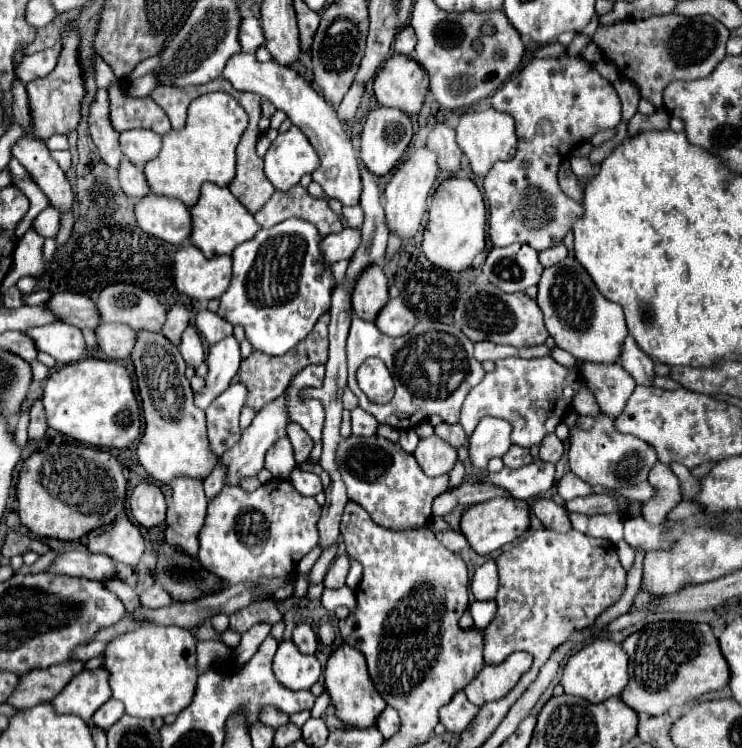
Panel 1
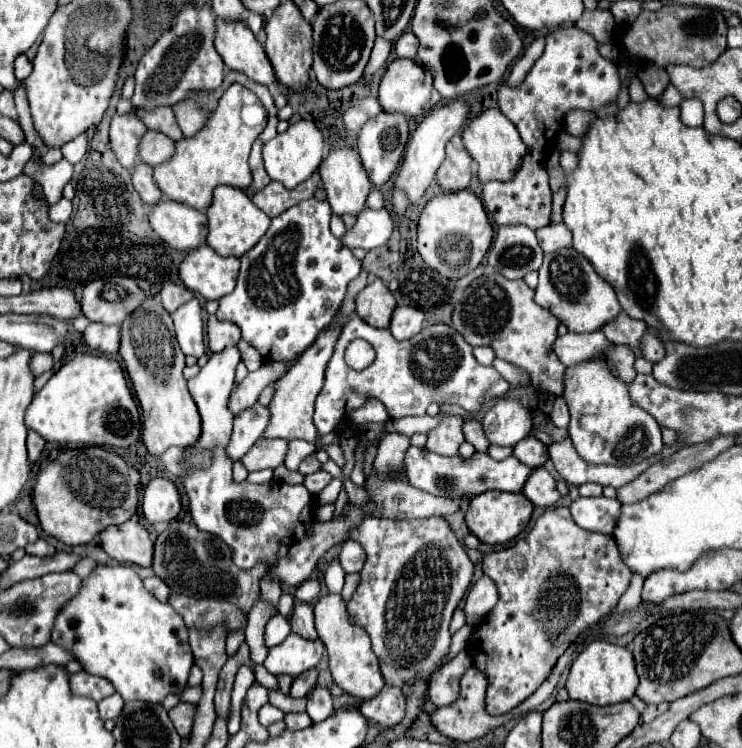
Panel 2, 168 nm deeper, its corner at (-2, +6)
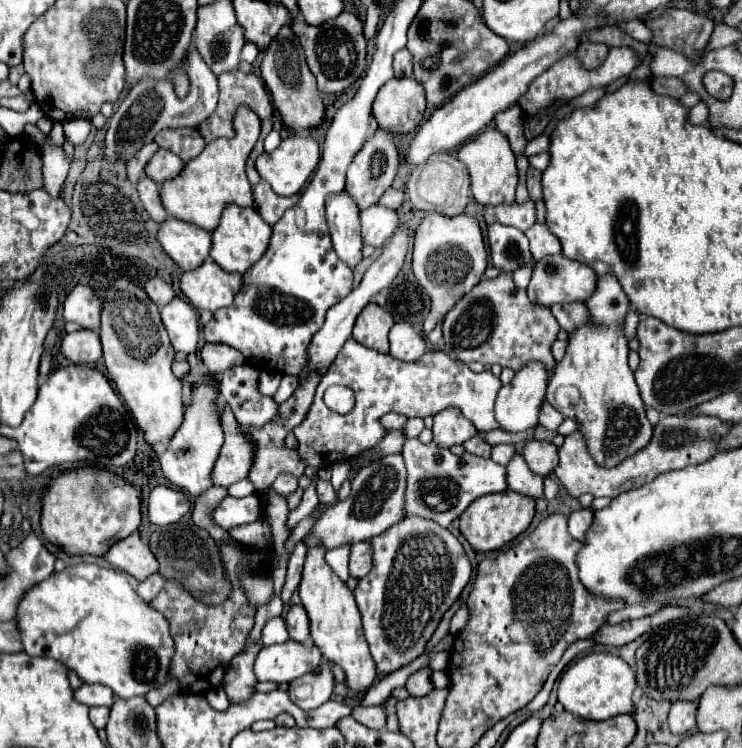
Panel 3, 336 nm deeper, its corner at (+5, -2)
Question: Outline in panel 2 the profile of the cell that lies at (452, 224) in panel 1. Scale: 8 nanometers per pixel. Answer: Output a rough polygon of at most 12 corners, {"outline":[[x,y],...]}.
{"outline":[[469,190],[421,212],[417,250],[443,278],[483,262],[493,228]]}

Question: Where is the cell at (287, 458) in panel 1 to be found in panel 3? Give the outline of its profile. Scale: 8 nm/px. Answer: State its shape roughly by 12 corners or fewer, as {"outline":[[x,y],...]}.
{"outline":[[228,404],[222,406],[226,434],[212,480],[230,486],[248,478],[256,450],[240,432]]}

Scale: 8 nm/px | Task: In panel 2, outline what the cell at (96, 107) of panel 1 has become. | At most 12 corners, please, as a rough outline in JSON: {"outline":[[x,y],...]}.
{"outline":[[115,114],[111,148],[121,166],[137,166],[147,126],[135,114]]}

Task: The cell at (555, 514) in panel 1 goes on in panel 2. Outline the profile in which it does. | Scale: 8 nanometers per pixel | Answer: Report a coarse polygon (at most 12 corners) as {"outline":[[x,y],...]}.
{"outline":[[535,468],[523,494],[543,508],[557,504],[553,476],[545,468]]}

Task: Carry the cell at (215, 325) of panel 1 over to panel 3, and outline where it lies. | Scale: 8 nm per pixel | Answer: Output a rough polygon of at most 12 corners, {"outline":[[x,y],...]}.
{"outline":[[206,342],[204,366],[220,374],[244,364],[244,356],[224,344]]}

